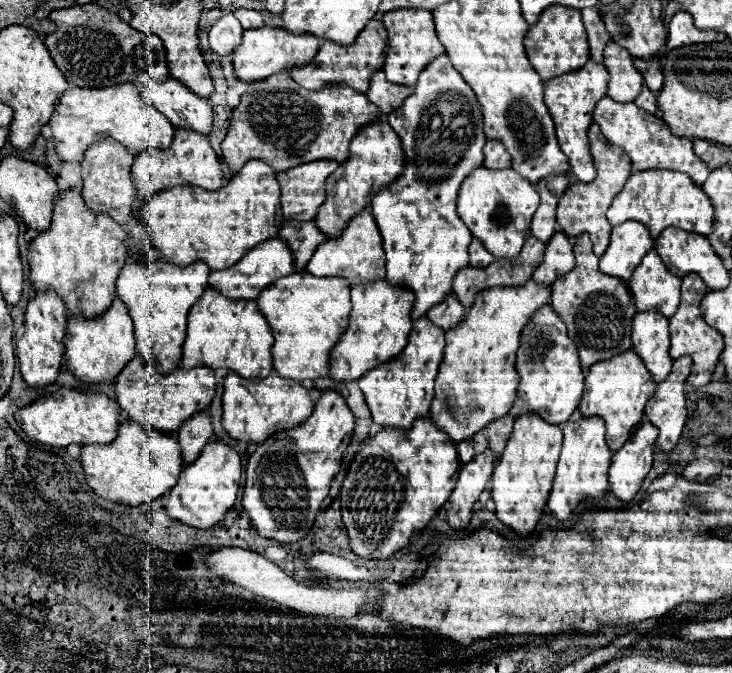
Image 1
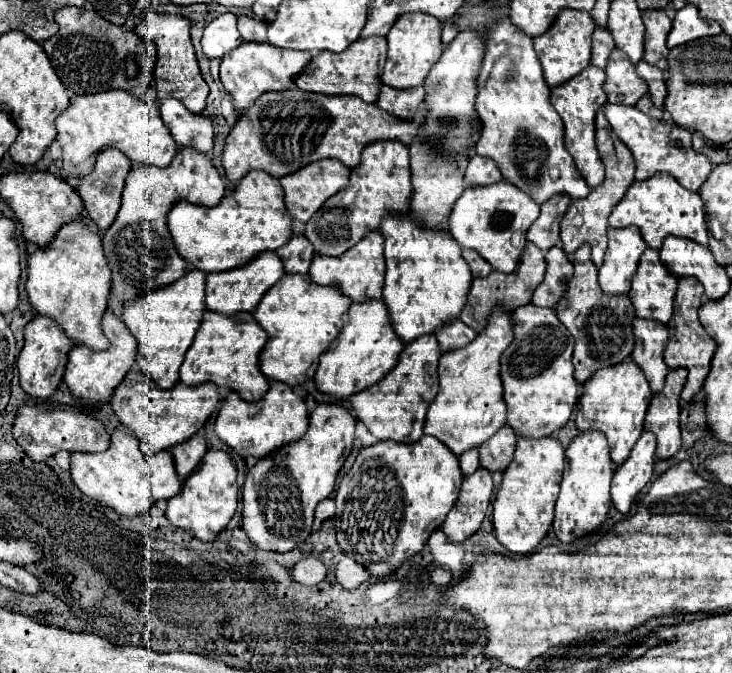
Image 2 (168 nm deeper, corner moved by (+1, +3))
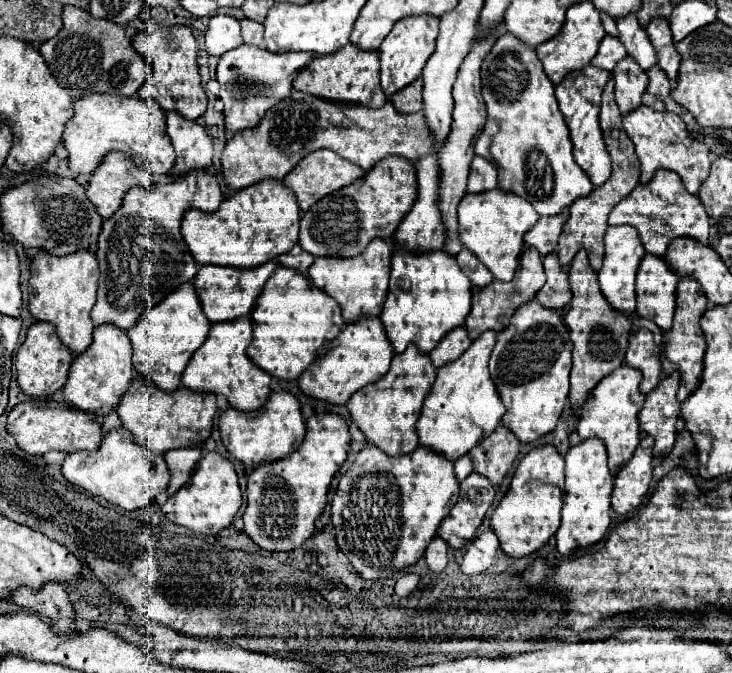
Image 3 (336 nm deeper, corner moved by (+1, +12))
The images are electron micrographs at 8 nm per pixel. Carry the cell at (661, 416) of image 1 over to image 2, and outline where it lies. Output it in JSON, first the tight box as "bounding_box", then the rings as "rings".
{"bounding_box":[645,369,687,459],"rings":[[[671,369],[667,373],[665,387],[653,395],[645,415],[645,431],[657,437],[657,457],[669,459],[681,447],[679,429],[679,393],[685,385],[687,369]]]}

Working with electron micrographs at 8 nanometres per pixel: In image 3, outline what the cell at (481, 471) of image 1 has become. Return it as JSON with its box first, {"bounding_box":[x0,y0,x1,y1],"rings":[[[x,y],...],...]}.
{"bounding_box":[437,472,495,550],"rings":[[[471,472],[461,482],[459,500],[451,508],[449,516],[441,522],[437,534],[451,548],[455,550],[463,548],[475,536],[475,530],[479,528],[493,500],[495,500],[495,488],[491,486],[491,482],[485,476]]]}

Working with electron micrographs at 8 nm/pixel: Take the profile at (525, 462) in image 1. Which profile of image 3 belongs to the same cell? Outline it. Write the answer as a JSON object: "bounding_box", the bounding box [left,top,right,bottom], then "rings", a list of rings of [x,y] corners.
{"bounding_box":[491,444,563,558],"rings":[[[553,444],[535,446],[527,452],[511,478],[509,490],[491,514],[491,526],[501,542],[501,550],[521,558],[537,552],[559,528],[563,506],[563,456]]]}

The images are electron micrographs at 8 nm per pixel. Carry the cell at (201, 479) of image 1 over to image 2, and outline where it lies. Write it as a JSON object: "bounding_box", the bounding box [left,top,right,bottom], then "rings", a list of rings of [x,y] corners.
{"bounding_box":[165,451,239,541],"rings":[[[207,451],[199,467],[183,481],[181,493],[167,501],[165,517],[173,527],[191,531],[201,541],[215,541],[217,535],[227,527],[231,517],[237,511],[239,487],[237,487],[237,471],[229,453],[225,451]]]}

